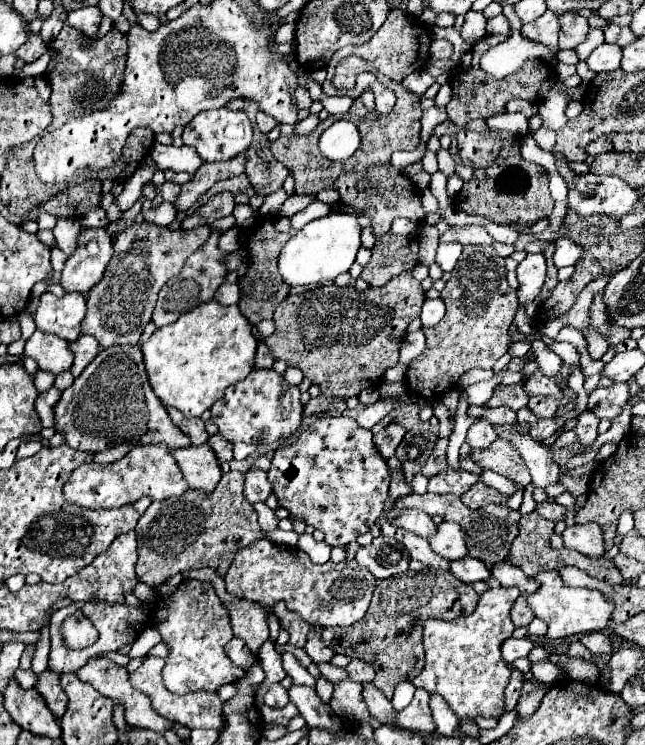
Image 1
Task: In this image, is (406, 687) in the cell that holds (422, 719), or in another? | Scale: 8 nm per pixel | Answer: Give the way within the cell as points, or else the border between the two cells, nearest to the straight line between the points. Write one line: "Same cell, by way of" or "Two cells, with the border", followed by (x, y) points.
Two cells, with the border (395, 711), (402, 711), (404, 707), (407, 707), (410, 704), (410, 701), (412, 701), (414, 693), (416, 692), (417, 688)

